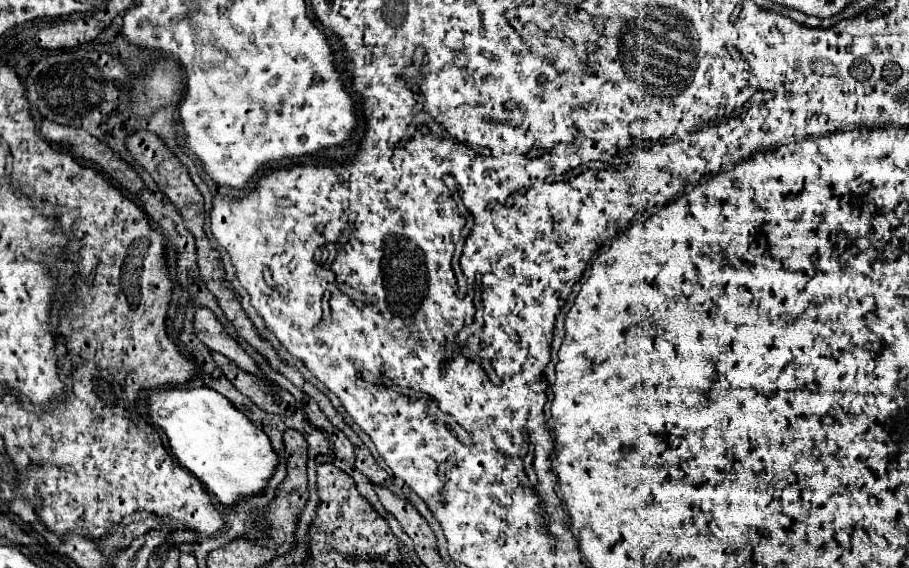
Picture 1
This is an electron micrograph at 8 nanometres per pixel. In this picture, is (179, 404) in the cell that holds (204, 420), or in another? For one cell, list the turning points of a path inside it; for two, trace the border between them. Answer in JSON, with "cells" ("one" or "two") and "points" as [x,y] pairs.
{"cells":"one","points":[[194,403]]}

